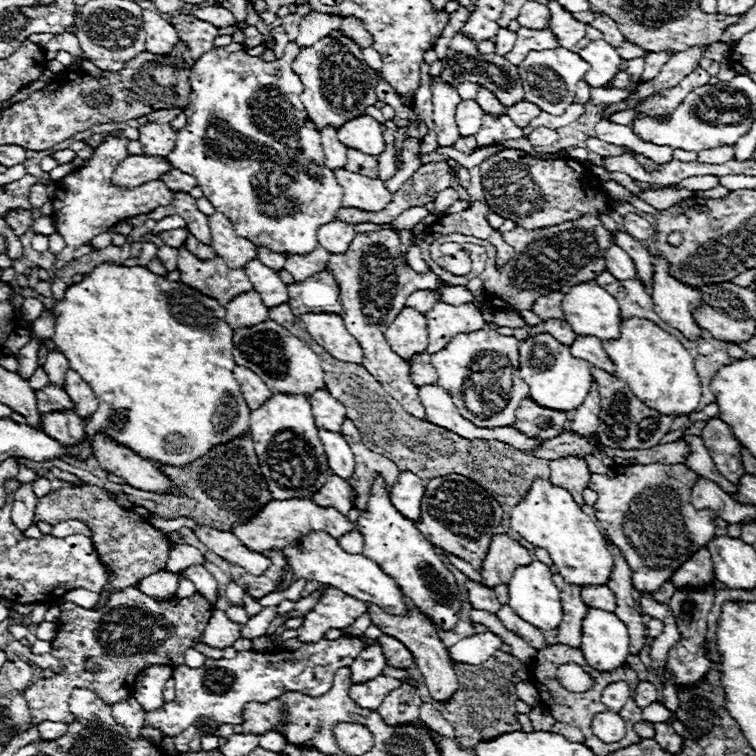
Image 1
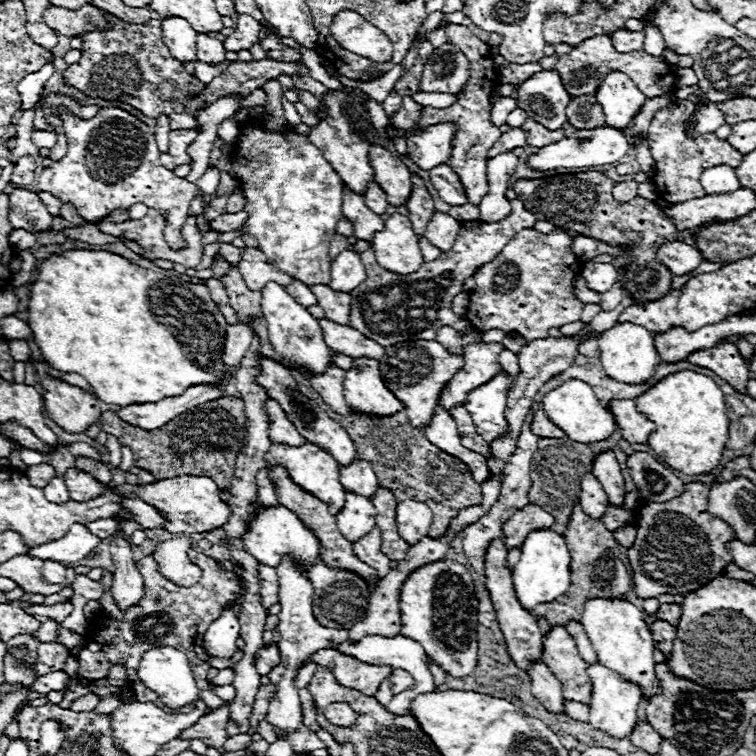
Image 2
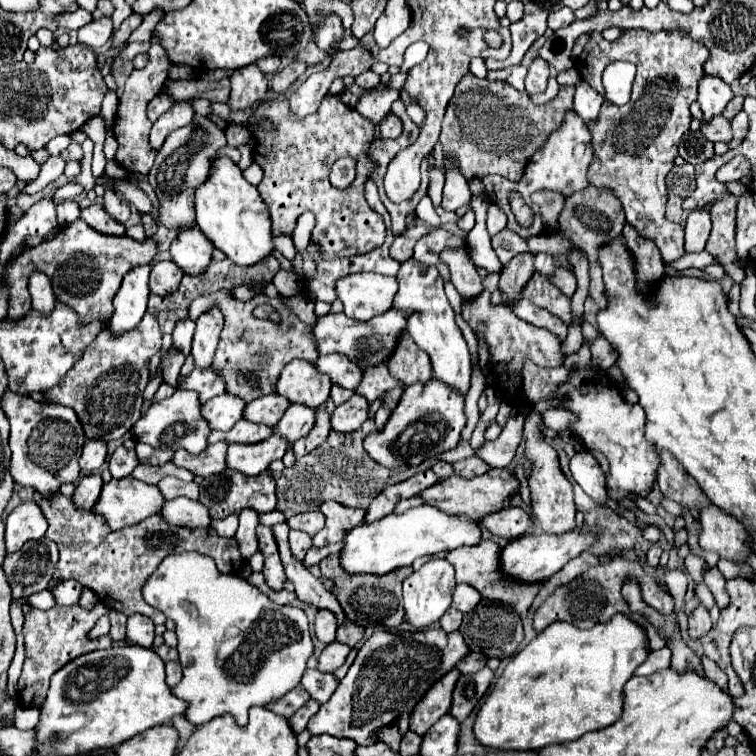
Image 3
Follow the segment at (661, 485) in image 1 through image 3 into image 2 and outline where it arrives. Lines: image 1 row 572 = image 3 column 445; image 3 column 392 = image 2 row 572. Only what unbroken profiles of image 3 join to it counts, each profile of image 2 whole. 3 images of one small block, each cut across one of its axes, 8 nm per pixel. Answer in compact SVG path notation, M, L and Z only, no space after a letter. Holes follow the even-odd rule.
M690 482L686 494L668 502L642 502L634 510L636 540L628 548L628 560L632 564L632 582L638 598L658 598L660 594L686 594L694 592L724 572L724 566L732 562L730 552L724 548L736 534L732 526L714 518L706 510L710 484Z

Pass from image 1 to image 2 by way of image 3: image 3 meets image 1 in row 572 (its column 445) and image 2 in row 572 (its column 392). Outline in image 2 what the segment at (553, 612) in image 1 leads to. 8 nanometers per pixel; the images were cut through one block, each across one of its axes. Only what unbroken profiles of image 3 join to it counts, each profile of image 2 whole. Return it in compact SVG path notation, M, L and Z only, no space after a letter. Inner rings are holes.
M550 528L546 530L534 530L526 536L522 544L522 556L520 562L514 568L512 582L514 582L514 592L520 604L526 610L534 610L534 606L542 602L552 602L558 596L562 596L568 586L570 586L570 552L564 542L564 538Z

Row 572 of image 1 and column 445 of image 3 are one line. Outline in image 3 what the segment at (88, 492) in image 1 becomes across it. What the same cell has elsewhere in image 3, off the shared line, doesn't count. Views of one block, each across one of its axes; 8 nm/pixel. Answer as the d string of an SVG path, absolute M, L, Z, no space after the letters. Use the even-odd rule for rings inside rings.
M466 74L446 108L440 132L442 148L446 154L458 158L458 166L466 178L500 174L518 182L534 150L540 150L546 138L562 126L566 110L572 110L572 100L574 86L562 86L550 104L534 106L526 92L518 92L506 82L488 82Z

